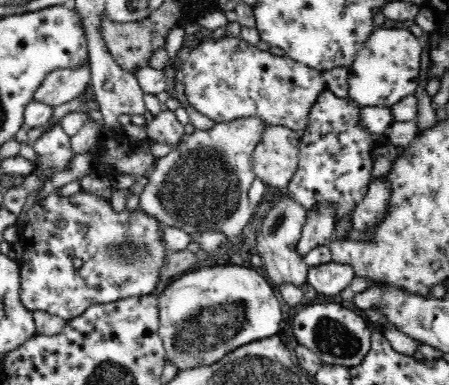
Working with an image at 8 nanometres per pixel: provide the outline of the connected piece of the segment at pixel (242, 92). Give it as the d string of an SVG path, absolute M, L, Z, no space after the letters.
M225 36L199 43L190 51L182 71L184 93L190 105L199 113L215 120L215 123L227 123L241 117L258 117L269 126L281 125L302 132L307 127L309 113L319 93L327 89L323 75L318 70L307 67L289 56L275 56L269 51L259 50L240 36Z

